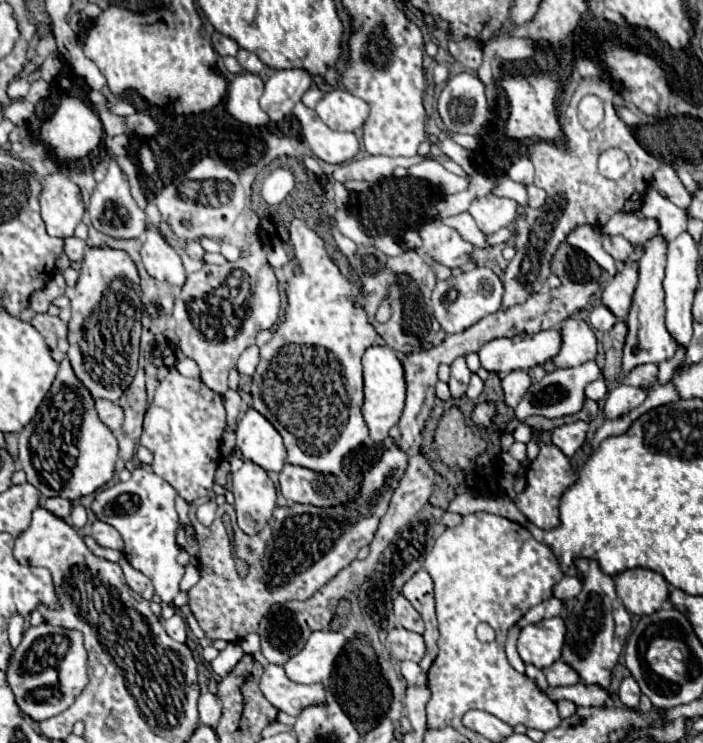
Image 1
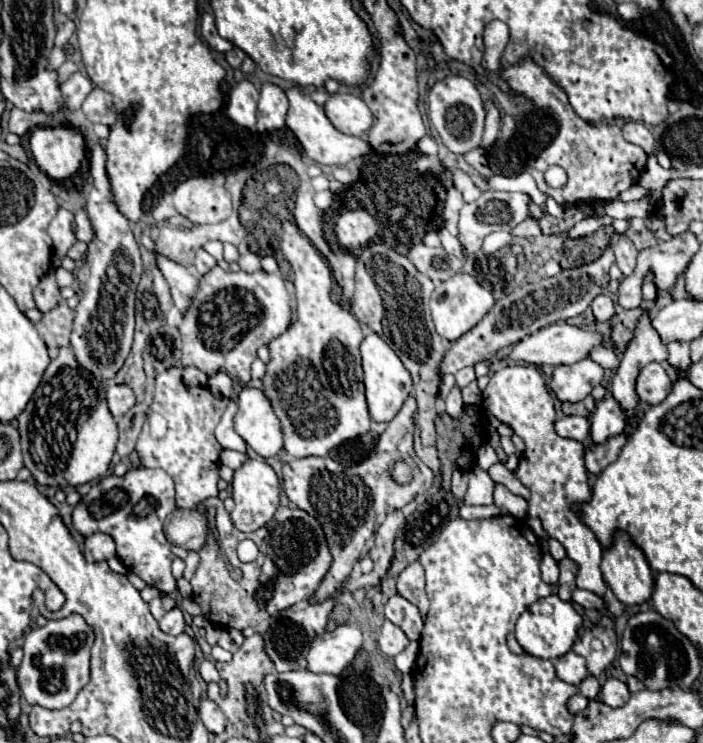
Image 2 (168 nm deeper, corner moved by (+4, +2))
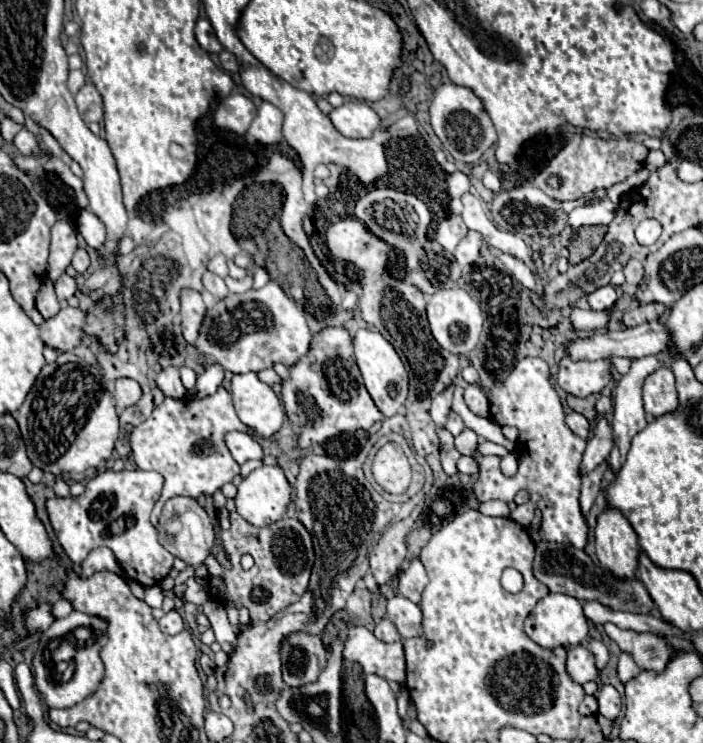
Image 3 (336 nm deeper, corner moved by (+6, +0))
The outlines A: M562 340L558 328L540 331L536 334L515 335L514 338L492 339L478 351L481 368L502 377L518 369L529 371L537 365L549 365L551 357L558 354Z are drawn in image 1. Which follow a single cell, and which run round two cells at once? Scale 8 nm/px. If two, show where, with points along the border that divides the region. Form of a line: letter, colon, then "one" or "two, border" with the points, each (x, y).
A: one

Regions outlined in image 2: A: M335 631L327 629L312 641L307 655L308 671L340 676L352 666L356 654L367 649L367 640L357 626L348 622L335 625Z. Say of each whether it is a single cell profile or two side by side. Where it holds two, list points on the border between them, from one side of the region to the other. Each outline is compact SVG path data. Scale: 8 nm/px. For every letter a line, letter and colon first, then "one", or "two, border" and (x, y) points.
A: one

